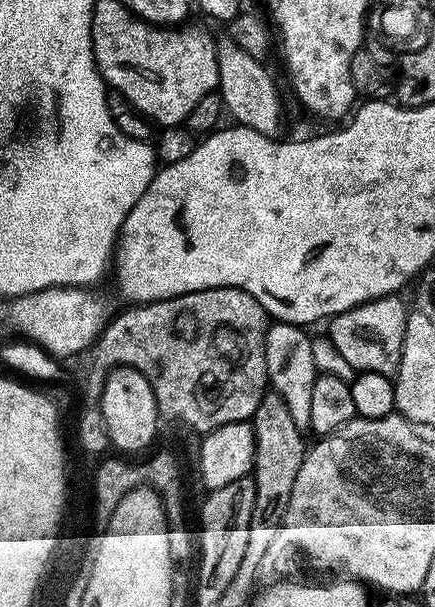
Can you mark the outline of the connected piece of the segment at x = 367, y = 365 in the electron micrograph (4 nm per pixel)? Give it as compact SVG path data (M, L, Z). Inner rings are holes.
M400 295L384 296L334 316L328 323L327 334L330 340L354 371L379 373L387 377L396 375L401 364L409 313L408 306L401 299Z

